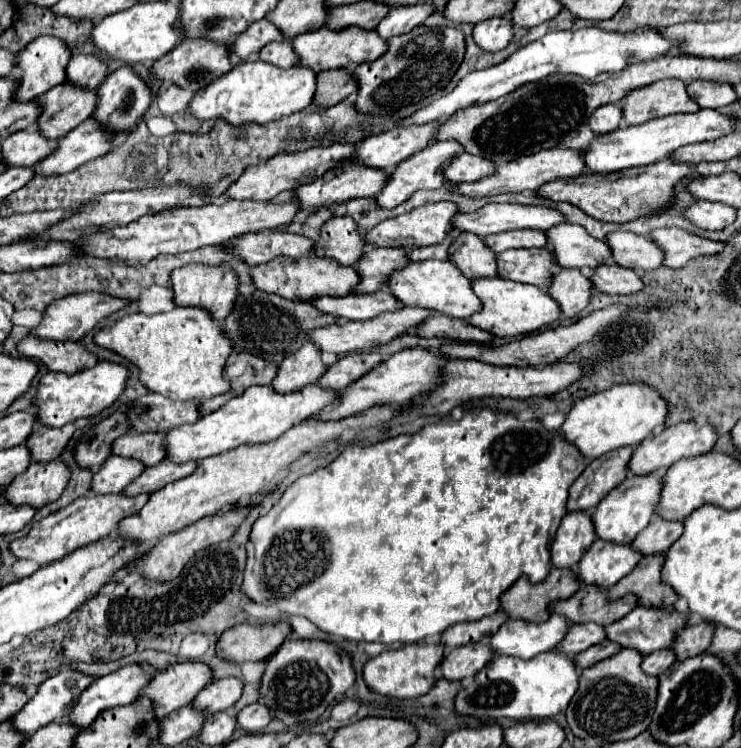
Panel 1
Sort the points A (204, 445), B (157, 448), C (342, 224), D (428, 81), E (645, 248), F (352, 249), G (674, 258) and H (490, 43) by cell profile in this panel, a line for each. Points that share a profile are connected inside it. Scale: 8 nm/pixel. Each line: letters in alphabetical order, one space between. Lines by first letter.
A
B
C F
D
E
G
H

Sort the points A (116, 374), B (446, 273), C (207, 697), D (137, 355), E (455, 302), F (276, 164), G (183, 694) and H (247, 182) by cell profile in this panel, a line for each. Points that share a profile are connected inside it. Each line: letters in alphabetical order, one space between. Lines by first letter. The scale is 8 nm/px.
A
B E
C
D
F H
G

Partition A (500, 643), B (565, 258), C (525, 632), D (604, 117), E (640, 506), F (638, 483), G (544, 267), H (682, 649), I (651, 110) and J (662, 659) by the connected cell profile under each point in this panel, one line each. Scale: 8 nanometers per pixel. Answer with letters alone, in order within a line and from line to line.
A C
B
D
E F
G
H
I
J

